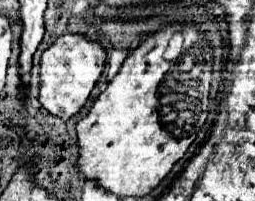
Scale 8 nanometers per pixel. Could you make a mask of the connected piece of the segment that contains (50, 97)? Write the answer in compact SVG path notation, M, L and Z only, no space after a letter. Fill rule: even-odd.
M63 35L41 55L39 101L55 117L67 121L87 103L91 89L99 81L105 65L105 49L83 35Z

